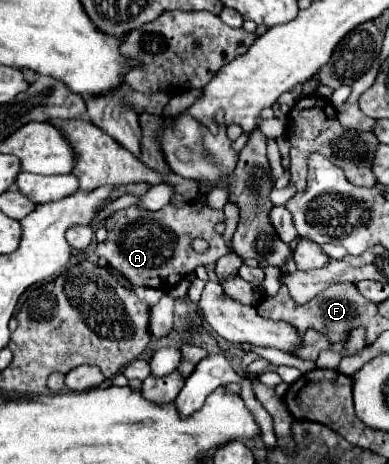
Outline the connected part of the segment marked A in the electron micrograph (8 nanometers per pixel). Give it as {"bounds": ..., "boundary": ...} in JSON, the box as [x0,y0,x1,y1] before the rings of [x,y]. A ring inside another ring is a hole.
{"bounds":[94,201,226,289],"boundary":[[[196,201],[186,203],[180,209],[168,203],[158,211],[132,205],[128,209],[116,211],[112,217],[106,219],[104,227],[108,231],[108,237],[104,243],[98,243],[94,251],[98,257],[106,259],[110,267],[120,271],[130,283],[168,289],[168,285],[174,287],[198,265],[212,265],[220,259],[218,233],[214,231],[214,225],[220,221],[226,221],[222,209],[212,209],[208,205],[198,209]],[[196,237],[202,237],[210,243],[210,249],[206,253],[196,253],[190,247],[192,239]]]}

